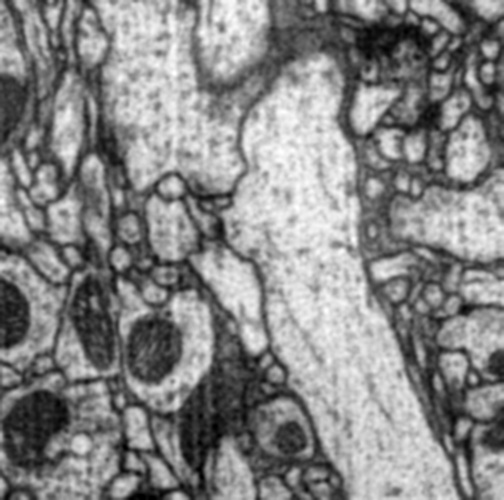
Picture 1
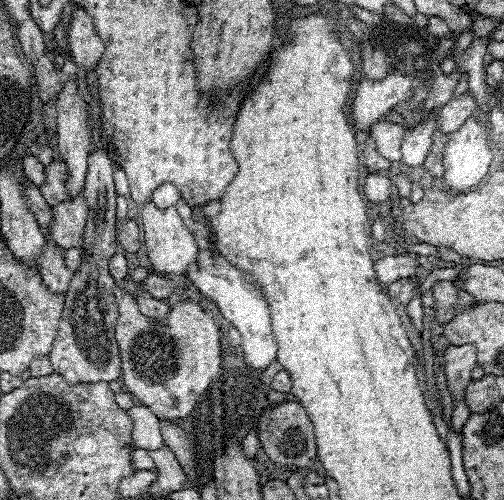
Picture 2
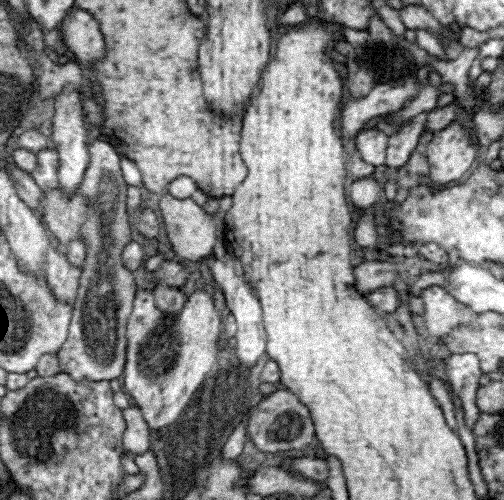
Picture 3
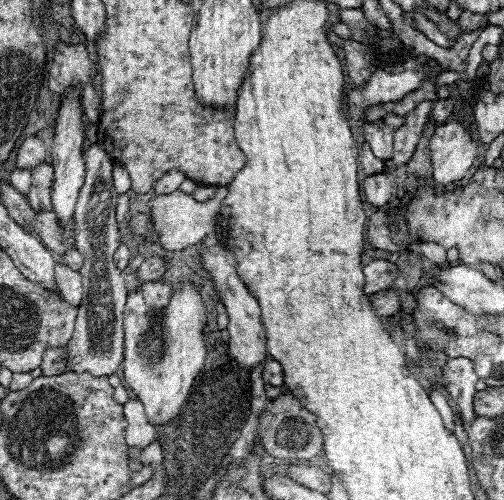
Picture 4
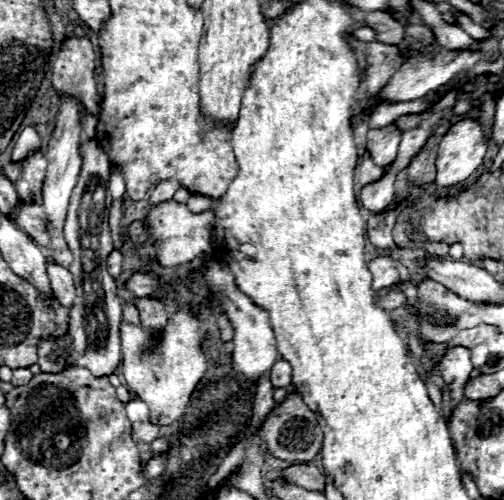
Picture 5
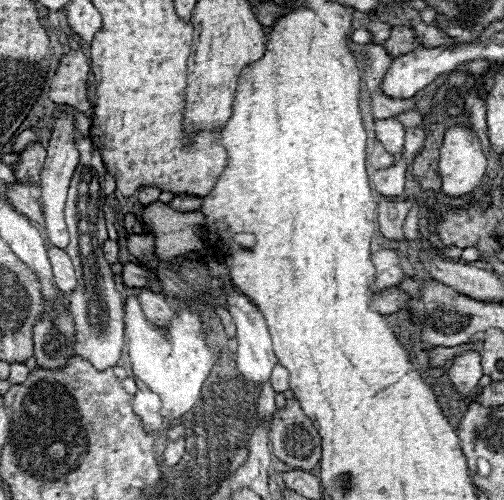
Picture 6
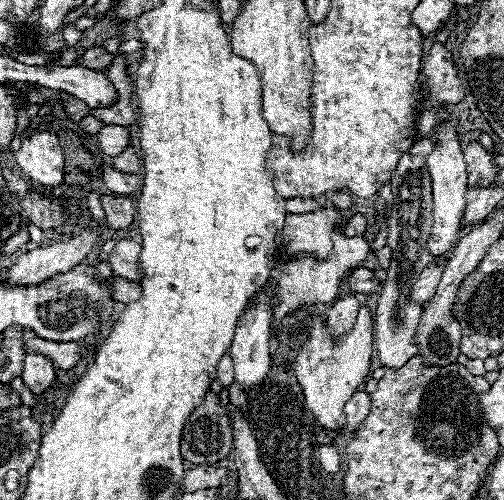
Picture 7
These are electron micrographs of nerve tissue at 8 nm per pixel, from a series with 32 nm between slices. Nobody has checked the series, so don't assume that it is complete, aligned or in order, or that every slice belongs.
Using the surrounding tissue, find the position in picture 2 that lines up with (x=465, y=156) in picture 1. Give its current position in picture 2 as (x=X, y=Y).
(x=466, y=159)

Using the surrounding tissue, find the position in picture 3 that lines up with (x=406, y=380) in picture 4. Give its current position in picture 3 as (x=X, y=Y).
(x=407, y=374)

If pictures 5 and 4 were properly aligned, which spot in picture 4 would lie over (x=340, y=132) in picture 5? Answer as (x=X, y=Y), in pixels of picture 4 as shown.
(x=339, y=122)

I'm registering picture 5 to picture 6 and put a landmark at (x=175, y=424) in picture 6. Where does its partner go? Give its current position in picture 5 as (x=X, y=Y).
(x=162, y=433)

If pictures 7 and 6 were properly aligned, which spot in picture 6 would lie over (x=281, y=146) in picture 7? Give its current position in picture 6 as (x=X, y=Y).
(x=207, y=145)

